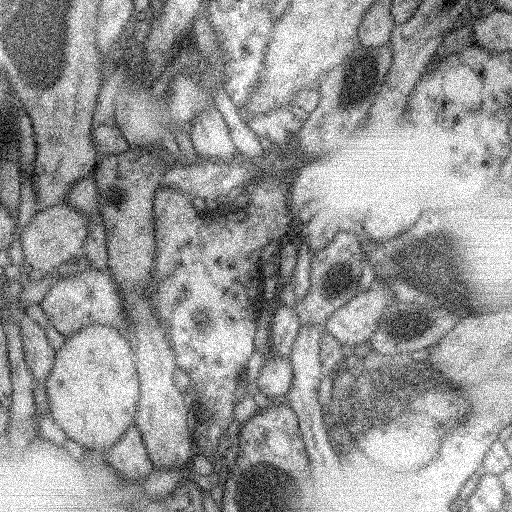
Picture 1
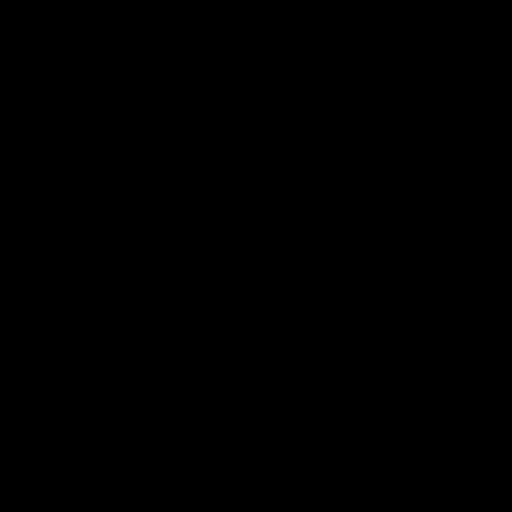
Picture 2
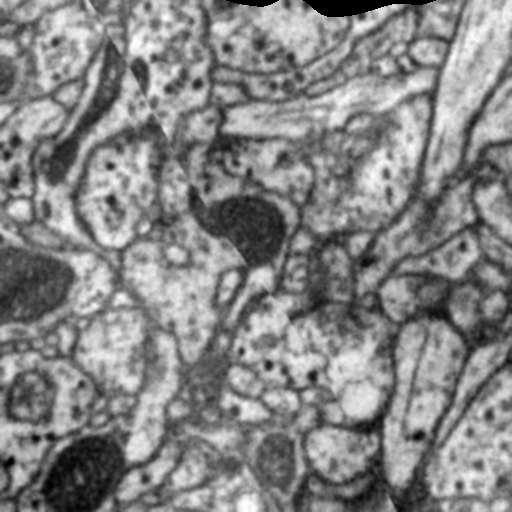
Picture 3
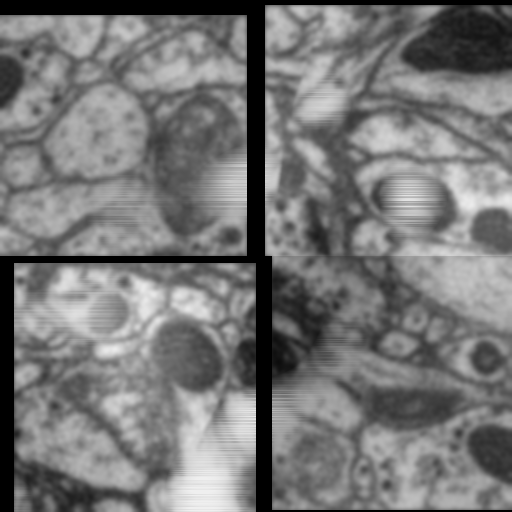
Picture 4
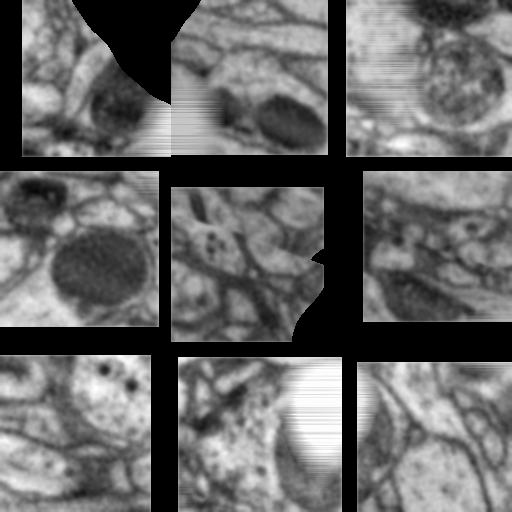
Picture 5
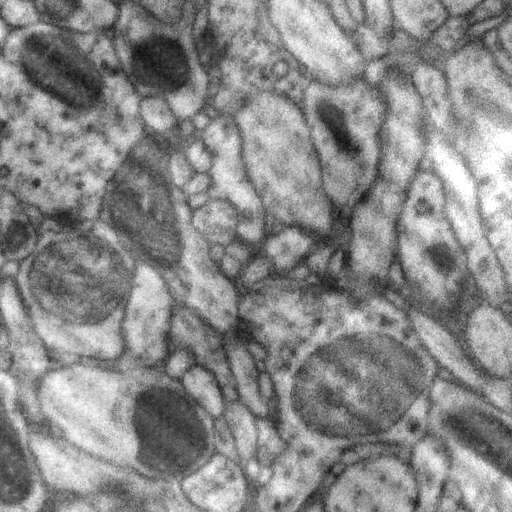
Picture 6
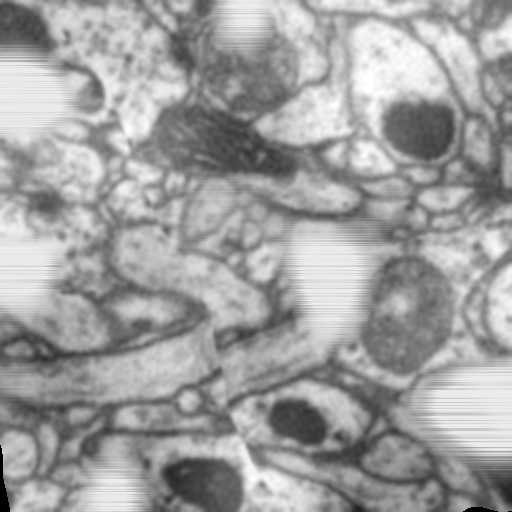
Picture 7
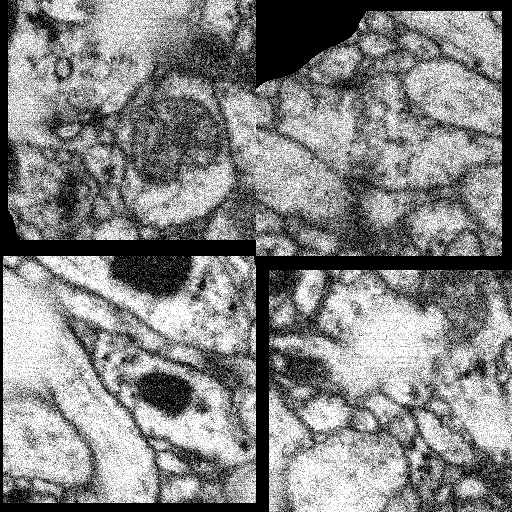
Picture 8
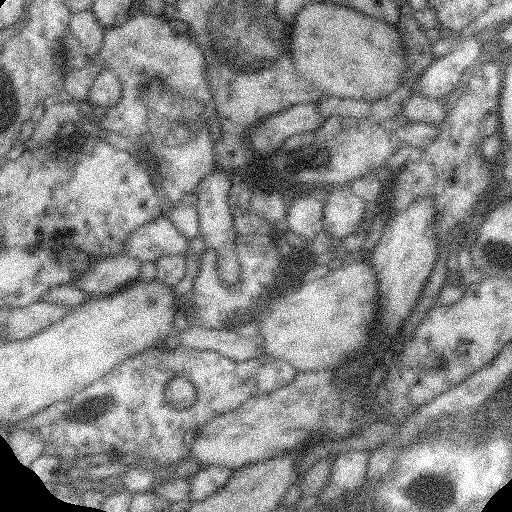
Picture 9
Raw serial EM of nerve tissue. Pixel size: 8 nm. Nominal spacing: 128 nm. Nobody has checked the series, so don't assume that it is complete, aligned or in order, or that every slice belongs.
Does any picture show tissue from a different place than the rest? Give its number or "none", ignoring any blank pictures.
3

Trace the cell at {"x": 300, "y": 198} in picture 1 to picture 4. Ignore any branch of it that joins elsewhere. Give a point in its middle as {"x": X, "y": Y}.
{"x": 394, "y": 342}

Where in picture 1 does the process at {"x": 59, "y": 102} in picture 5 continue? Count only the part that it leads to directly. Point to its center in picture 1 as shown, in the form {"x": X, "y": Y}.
{"x": 55, "y": 235}

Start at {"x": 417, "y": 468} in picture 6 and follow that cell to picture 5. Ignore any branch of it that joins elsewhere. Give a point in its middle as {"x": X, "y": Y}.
{"x": 409, "y": 371}

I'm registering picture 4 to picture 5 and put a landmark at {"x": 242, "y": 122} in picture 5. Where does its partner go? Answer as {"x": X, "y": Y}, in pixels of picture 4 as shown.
{"x": 461, "y": 223}

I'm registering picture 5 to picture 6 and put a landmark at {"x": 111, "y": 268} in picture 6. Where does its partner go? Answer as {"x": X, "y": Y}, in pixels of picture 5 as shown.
{"x": 472, "y": 52}

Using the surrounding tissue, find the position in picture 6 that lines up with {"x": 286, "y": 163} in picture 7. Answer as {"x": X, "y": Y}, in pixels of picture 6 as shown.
{"x": 187, "y": 300}

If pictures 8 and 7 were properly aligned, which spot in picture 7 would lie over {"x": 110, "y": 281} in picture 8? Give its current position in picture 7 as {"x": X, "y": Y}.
{"x": 184, "y": 453}

